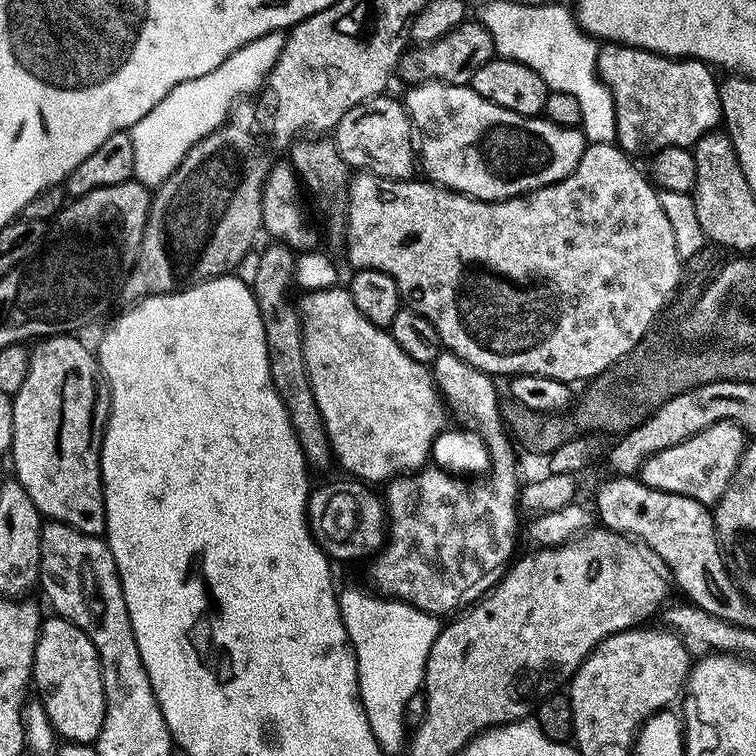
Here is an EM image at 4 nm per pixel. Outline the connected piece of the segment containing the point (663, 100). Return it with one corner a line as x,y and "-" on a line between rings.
608,42
599,49
596,71
612,91
616,103
615,143
625,152
655,154
661,148
688,148
710,131
700,93
700,76
710,72
709,65

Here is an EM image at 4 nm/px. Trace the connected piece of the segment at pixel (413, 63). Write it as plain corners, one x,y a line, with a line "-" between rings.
465,22
432,44
409,47
400,58
398,76
408,86
428,84
432,80
443,84
471,85
474,74
478,74
478,70
482,70
482,66
486,66
496,55
495,42
484,25
479,22

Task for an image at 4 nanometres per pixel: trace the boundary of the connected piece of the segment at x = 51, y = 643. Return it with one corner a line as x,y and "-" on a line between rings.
63,618
51,619
45,619
40,626
36,657
32,660
35,687
40,687
44,695
42,709
57,737
73,744
92,744
98,738
104,721
100,656
92,645
92,639
77,624

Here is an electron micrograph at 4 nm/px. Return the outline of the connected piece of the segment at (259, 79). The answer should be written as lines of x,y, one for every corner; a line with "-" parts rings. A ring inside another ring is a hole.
283,31
262,34
262,38
230,54
230,58
210,74
174,86
174,90
170,90
170,94
166,94
166,98
162,98
162,102
130,130
134,142
133,177
150,190
159,188
203,136
209,136
226,123
239,101
263,88
265,78
272,73
282,54
285,39

